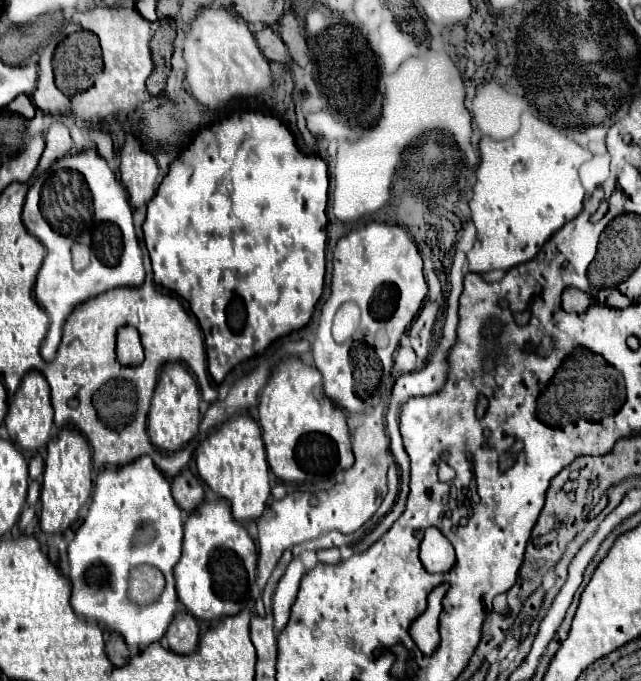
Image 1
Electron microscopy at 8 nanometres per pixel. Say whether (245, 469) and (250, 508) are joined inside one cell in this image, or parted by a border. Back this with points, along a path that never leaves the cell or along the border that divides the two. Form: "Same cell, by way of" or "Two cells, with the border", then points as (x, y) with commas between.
Same cell, by way of (249, 490)

